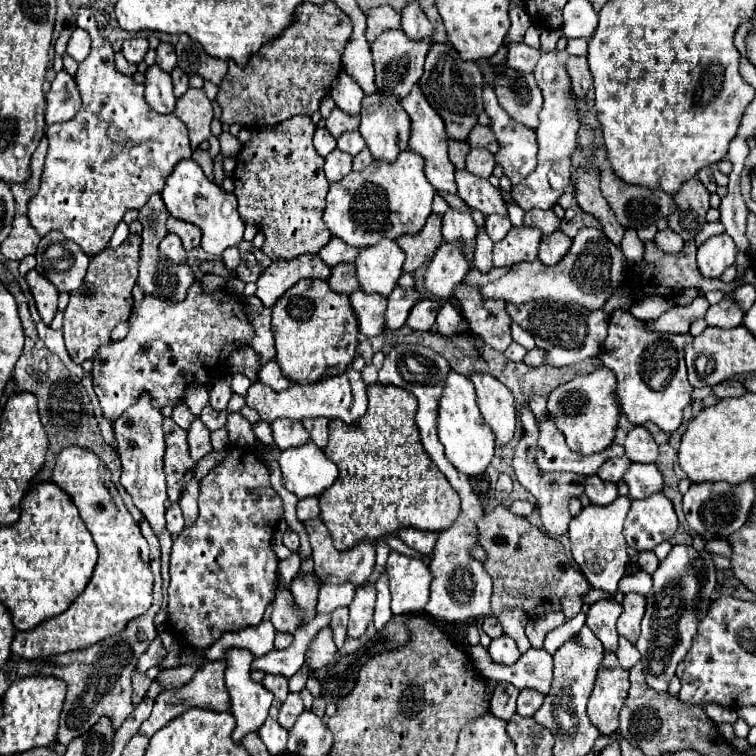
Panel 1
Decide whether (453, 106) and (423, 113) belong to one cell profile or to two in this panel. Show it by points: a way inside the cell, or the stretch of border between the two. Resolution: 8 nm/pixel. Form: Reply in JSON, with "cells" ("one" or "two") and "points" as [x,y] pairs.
{"cells":"two","points":[[418,85],[421,92],[424,92],[424,95],[428,98],[431,106],[443,119],[445,130],[450,139]]}

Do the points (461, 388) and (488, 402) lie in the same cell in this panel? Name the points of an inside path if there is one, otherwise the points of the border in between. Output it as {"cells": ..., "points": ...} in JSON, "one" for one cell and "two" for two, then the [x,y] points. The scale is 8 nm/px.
{"cells":"two","points":[[470,377],[476,390],[477,400],[479,403],[481,414],[485,419],[485,424],[491,427],[491,430],[495,435],[496,443]]}

